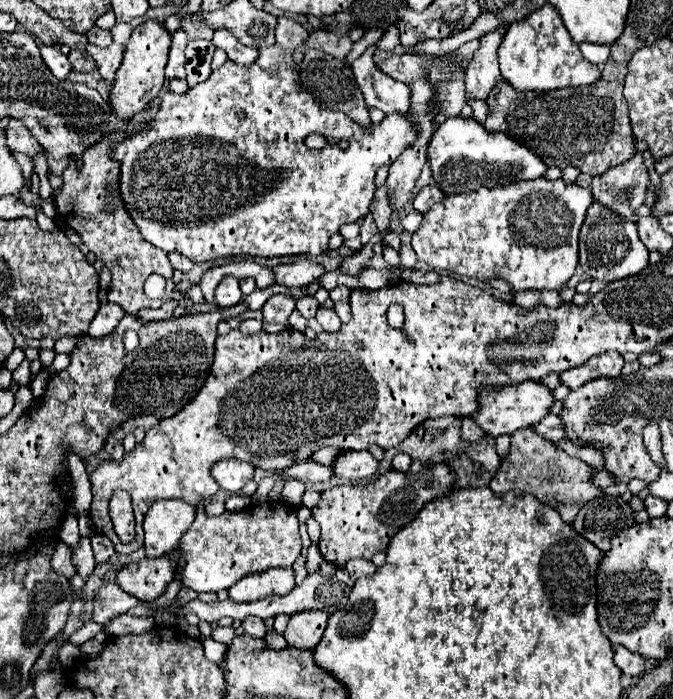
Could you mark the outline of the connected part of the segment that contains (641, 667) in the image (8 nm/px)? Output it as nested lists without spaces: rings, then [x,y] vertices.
[[[615,647],[615,665],[631,677],[641,677],[645,671],[645,657],[639,657],[639,653],[631,653],[629,649]]]

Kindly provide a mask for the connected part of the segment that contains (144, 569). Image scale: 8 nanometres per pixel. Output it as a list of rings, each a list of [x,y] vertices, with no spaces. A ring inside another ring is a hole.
[[[145,557],[141,561],[125,565],[117,573],[117,583],[121,585],[121,589],[143,601],[155,601],[159,595],[165,593],[167,585],[175,579],[175,571],[177,563],[169,557]]]

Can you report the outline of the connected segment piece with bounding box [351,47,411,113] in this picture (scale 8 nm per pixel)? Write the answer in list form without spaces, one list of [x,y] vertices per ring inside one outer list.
[[[371,47],[359,57],[355,59],[355,63],[351,65],[357,85],[365,95],[365,103],[369,107],[377,107],[383,113],[405,113],[409,109],[407,101],[411,99],[411,89],[409,85],[395,81],[393,77],[387,77],[383,71],[375,69],[375,61],[373,61],[373,53]]]

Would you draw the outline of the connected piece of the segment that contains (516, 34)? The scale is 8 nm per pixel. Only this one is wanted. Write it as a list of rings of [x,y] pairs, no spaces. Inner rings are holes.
[[[549,3],[505,29],[499,45],[499,65],[501,77],[517,91],[549,91],[559,87],[591,85],[601,75],[599,69],[581,55],[579,45],[569,37],[557,9]]]

